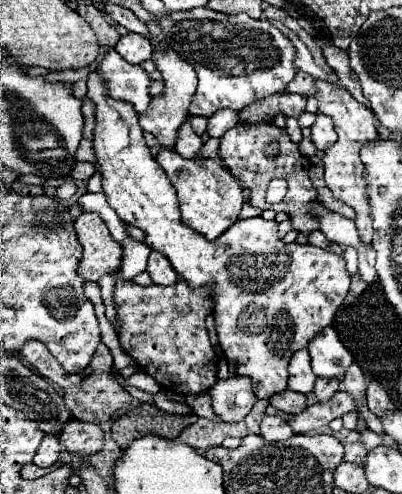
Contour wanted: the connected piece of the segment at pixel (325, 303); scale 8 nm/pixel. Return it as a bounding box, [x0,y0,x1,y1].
[87,71,351,399]

